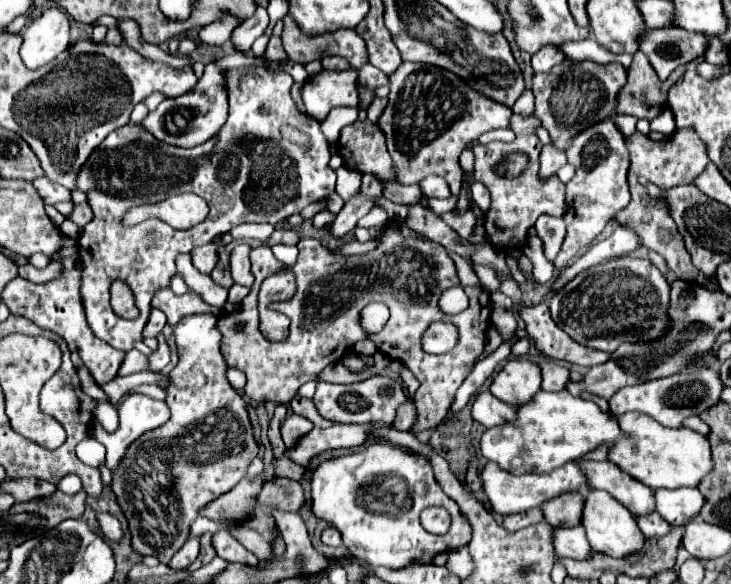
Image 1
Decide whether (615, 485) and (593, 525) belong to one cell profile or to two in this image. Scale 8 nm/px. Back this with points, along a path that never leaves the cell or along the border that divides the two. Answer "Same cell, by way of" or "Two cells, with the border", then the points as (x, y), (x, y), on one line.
Two cells, with the border (590, 489), (606, 491), (634, 516)

